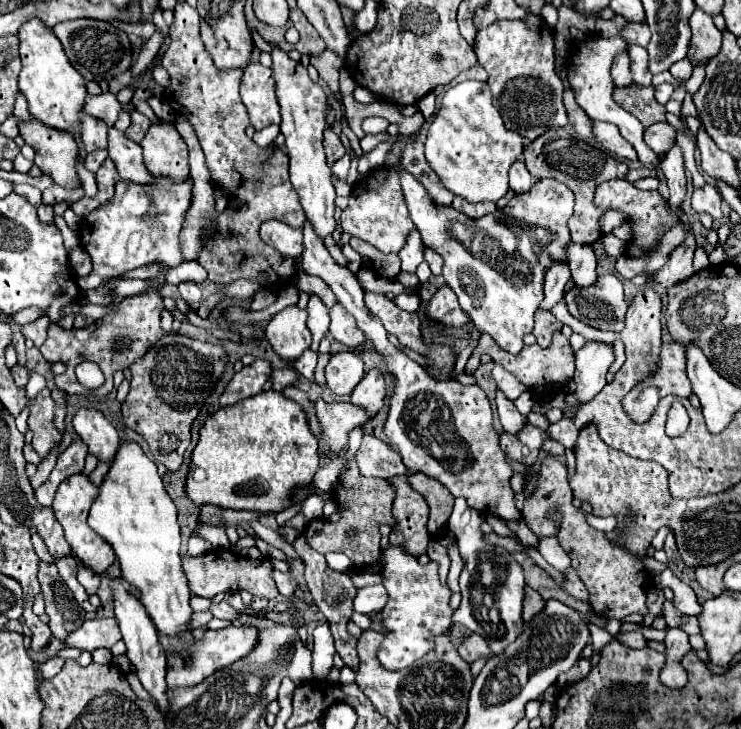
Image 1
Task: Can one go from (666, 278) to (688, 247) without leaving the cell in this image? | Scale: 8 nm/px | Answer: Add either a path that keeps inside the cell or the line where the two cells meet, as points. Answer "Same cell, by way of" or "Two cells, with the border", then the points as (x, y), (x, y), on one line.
Same cell, by way of (684, 261)

